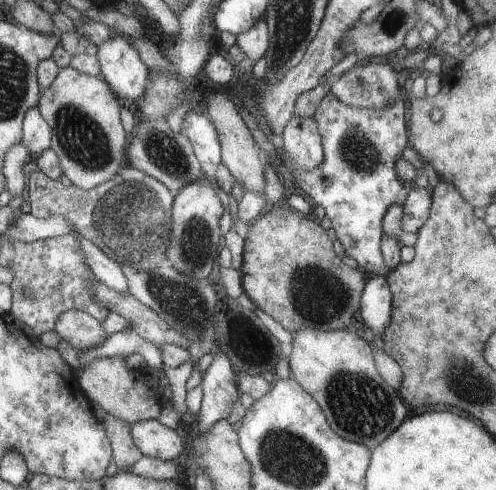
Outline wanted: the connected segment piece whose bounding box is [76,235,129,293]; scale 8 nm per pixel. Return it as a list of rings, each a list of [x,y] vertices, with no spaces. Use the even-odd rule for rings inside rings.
[[[76,235],[79,246],[85,254],[86,263],[91,268],[96,280],[116,292],[128,293],[129,280],[118,261],[111,259],[98,245],[90,239]]]

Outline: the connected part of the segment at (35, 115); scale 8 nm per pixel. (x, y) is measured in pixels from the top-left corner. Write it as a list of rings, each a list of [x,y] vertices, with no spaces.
[[[31,108],[23,120],[22,144],[29,148],[32,154],[40,154],[51,148],[51,128],[44,120],[41,112]]]

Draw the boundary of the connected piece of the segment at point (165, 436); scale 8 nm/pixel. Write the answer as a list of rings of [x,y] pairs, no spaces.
[[[158,419],[134,423],[131,435],[144,457],[172,461],[184,450],[184,440]]]

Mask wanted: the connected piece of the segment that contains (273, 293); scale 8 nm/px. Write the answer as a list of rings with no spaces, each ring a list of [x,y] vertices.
[[[276,206],[267,213],[261,214],[249,224],[249,236],[245,239],[243,249],[242,284],[245,293],[268,316],[272,316],[286,330],[295,334],[300,329],[320,329],[335,331],[348,329],[348,324],[354,322],[354,316],[360,310],[360,294],[366,288],[365,272],[362,268],[350,268],[342,262],[342,258],[334,252],[332,240],[328,232],[314,220],[300,211],[292,210],[290,206]]]

